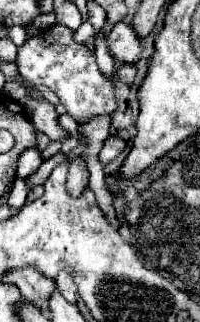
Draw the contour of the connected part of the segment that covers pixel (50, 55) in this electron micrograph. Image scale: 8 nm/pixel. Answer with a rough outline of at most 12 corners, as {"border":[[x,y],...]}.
{"border":[[53,24],[17,50],[31,86],[83,124],[113,114],[105,78],[73,30]]}

